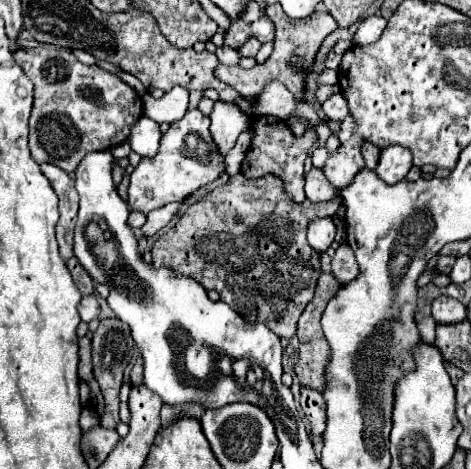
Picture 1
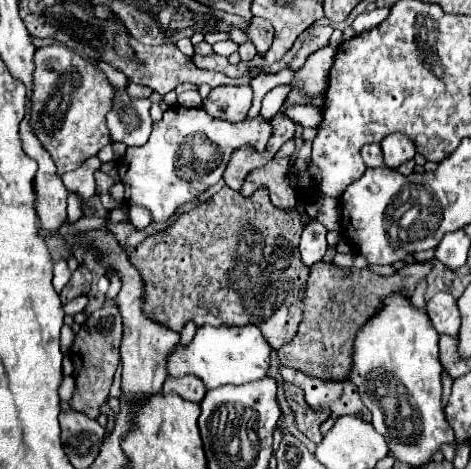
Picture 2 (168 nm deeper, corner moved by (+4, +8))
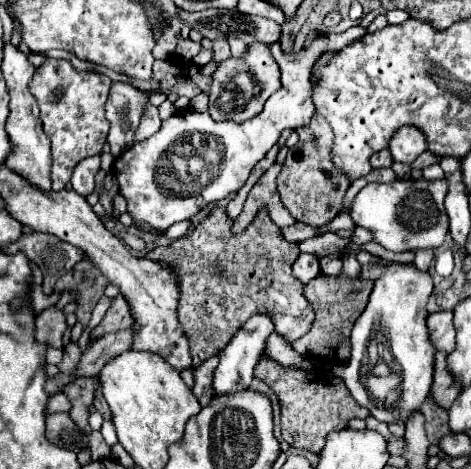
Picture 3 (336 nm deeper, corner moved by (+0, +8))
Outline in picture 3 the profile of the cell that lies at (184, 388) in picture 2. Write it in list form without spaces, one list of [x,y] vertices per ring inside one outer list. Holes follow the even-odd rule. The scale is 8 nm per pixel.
[[[212,356],[200,368],[194,370],[194,388],[192,388],[192,394],[198,398],[198,402],[202,406],[206,406],[212,400],[212,396],[214,396],[212,372],[214,372],[216,366],[218,366],[218,358]]]

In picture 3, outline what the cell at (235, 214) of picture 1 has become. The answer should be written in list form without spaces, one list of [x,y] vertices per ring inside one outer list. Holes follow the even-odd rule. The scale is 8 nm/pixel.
[[[216,206],[188,236],[174,240],[170,246],[156,246],[146,254],[146,258],[154,262],[166,262],[172,274],[178,278],[178,322],[182,324],[190,344],[192,370],[208,360],[218,348],[224,348],[224,344],[236,334],[236,330],[254,314],[264,312],[266,316],[270,316],[276,326],[276,334],[286,338],[290,344],[302,338],[314,322],[314,310],[304,298],[304,284],[300,284],[300,280],[292,276],[292,264],[300,254],[298,244],[290,244],[288,240],[284,240],[282,230],[272,224],[266,208],[260,210],[256,220],[252,220],[252,224],[242,234],[234,234],[232,224],[234,220],[226,214],[226,208]]]

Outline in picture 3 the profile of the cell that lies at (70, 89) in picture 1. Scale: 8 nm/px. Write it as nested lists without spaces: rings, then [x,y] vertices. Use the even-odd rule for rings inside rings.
[[[46,58],[44,64],[36,70],[30,82],[30,92],[38,100],[42,126],[52,142],[54,190],[64,190],[64,186],[70,182],[74,166],[80,160],[102,154],[102,148],[106,144],[106,134],[110,128],[108,120],[104,118],[104,104],[110,86],[112,80],[108,76],[96,72],[78,72],[68,60]]]

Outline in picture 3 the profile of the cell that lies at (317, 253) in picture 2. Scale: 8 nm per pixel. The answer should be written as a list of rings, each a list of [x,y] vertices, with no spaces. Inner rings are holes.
[[[302,252],[302,254],[298,256],[298,260],[294,262],[294,276],[296,276],[300,282],[308,284],[314,276],[320,274],[320,262],[318,262],[318,260],[320,260],[320,258],[318,258],[316,254],[306,254],[306,252]]]

